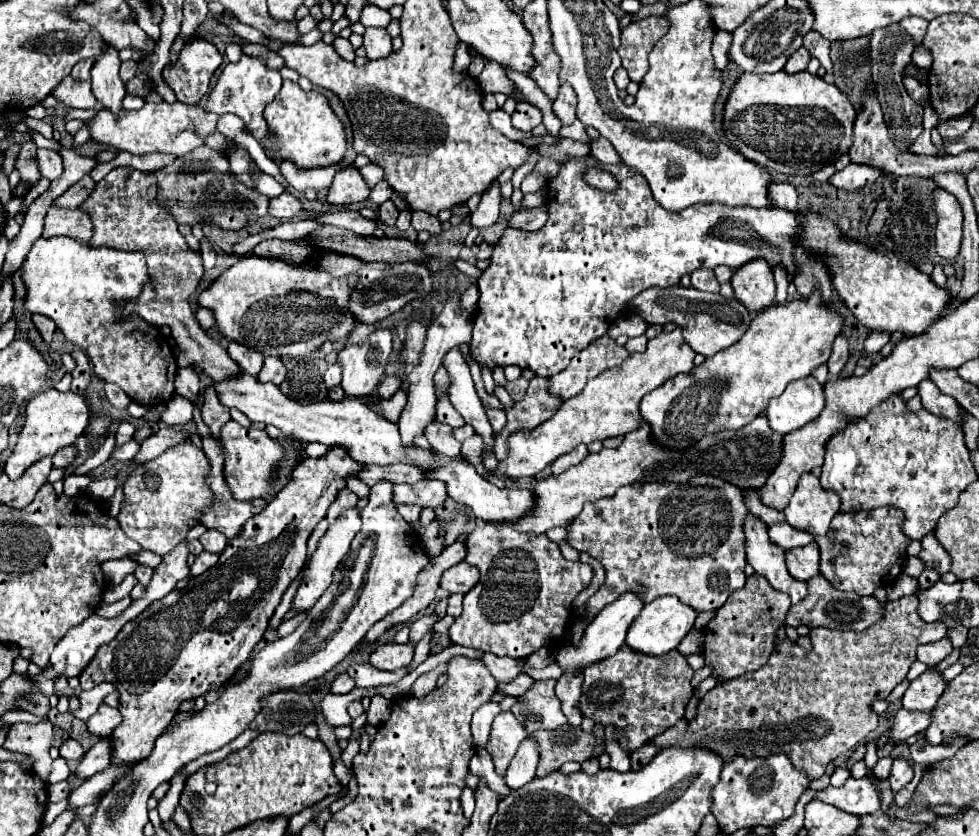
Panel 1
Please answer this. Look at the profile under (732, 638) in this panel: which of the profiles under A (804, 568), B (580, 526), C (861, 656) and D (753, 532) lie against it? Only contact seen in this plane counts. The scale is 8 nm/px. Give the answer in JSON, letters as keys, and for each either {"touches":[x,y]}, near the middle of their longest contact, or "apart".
{"A":"apart","B":{"touches":[729,595]},"C":{"touches":[748,671]},"D":{"touches":[774,587]}}

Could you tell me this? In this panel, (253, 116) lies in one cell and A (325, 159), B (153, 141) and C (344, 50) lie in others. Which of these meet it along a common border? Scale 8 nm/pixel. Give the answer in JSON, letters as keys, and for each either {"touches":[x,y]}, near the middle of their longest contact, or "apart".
{"A":{"touches":[264,116]},"B":{"touches":[211,112]},"C":"apart"}

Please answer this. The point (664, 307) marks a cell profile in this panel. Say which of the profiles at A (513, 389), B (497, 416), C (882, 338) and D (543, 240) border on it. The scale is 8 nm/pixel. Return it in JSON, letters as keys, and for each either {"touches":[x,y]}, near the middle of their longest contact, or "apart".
{"A":"apart","B":"apart","C":"apart","D":{"touches":[649,287]}}

